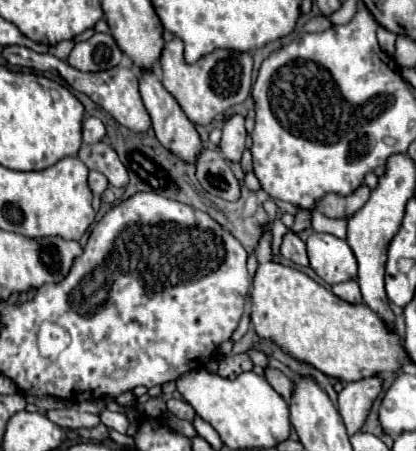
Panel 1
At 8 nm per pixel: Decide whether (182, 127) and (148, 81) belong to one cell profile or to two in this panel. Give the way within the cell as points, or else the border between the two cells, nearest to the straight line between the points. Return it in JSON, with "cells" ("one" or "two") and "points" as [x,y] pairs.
{"cells":"one","points":[[157,87]]}

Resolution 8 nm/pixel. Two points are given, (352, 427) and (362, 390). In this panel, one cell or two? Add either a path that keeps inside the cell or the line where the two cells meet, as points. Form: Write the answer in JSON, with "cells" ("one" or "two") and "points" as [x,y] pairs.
{"cells":"one","points":[[357,409]]}

